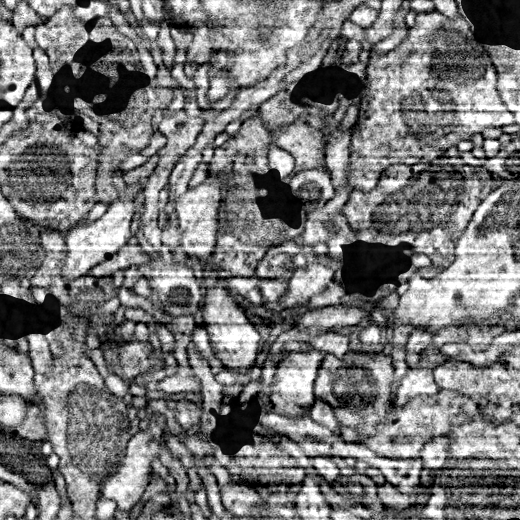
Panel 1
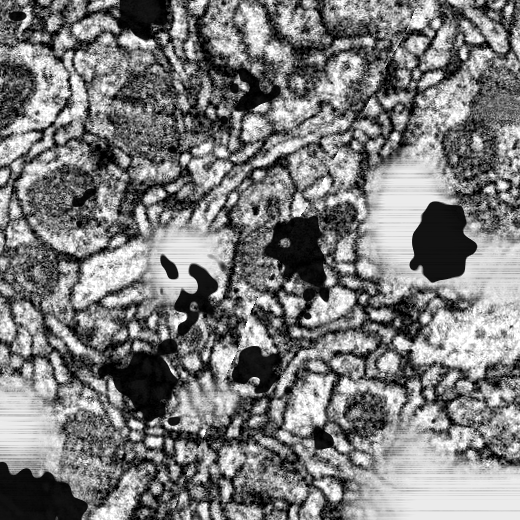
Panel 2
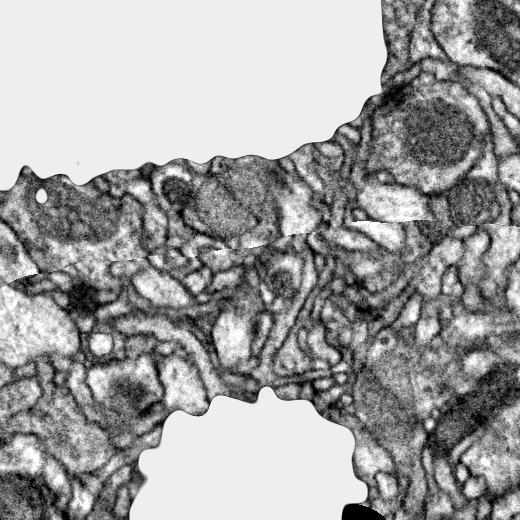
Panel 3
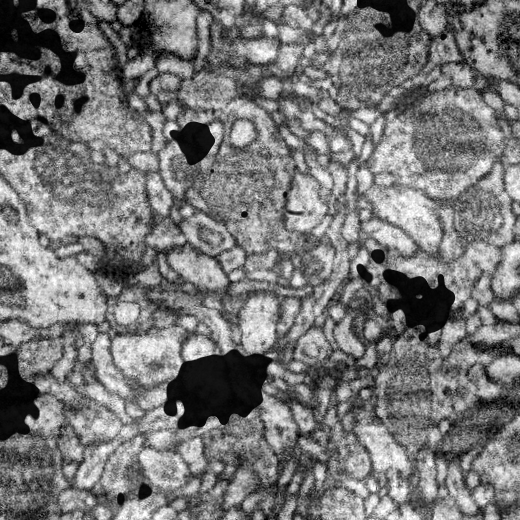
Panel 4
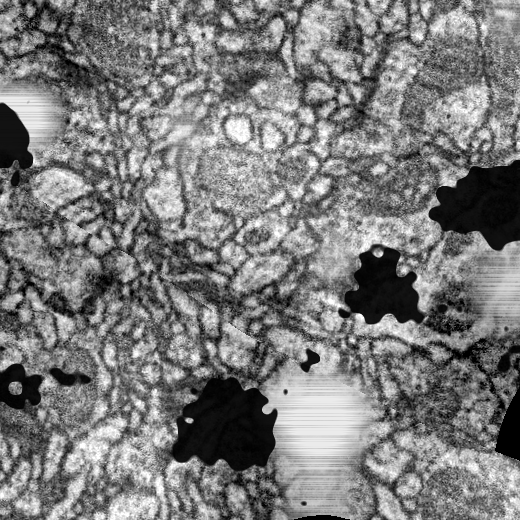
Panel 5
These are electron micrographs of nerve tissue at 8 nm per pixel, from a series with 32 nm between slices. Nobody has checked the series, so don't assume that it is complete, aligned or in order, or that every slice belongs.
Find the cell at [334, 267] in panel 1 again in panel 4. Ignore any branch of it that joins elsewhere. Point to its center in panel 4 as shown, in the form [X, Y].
[194, 268]

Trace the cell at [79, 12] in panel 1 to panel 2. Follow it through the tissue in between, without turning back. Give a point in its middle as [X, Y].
[129, 40]

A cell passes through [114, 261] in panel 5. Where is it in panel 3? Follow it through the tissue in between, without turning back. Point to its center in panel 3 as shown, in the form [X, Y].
[338, 285]

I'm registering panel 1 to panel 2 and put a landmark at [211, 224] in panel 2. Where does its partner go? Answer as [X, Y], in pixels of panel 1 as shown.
[190, 183]

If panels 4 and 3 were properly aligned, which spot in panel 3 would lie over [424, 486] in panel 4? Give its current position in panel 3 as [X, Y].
[414, 485]

